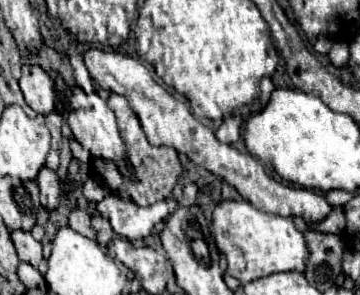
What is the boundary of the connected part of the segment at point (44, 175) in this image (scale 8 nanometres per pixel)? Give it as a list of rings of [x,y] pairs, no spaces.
[[[42,166],[38,176],[36,176],[36,184],[40,188],[40,202],[44,208],[54,210],[60,204],[60,196],[62,196],[62,188],[60,188],[60,180],[56,176],[54,170],[50,170],[48,166]]]

